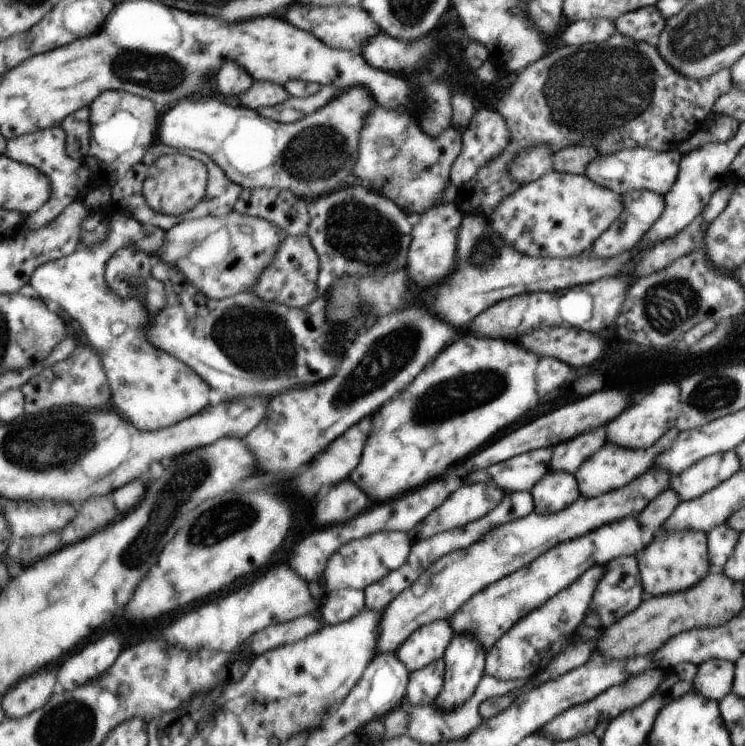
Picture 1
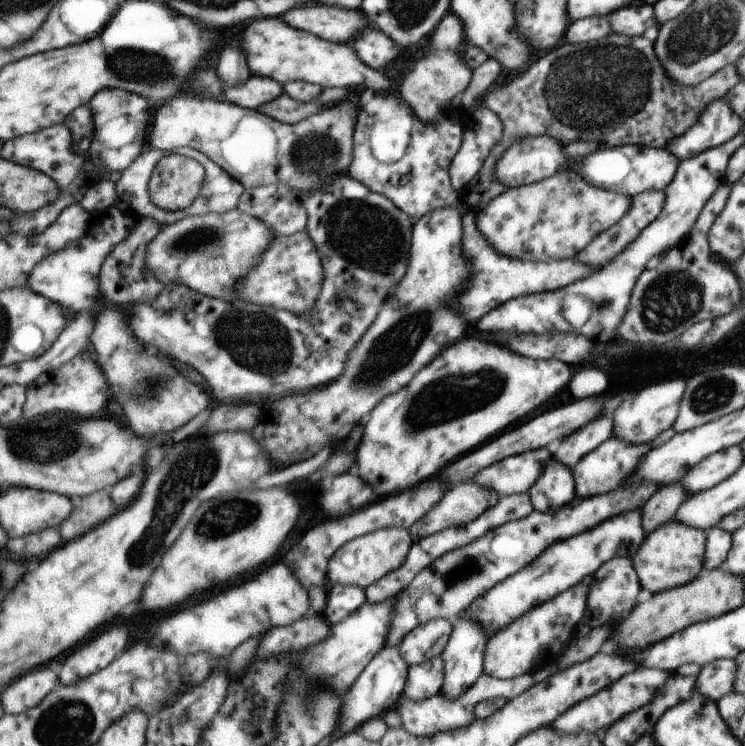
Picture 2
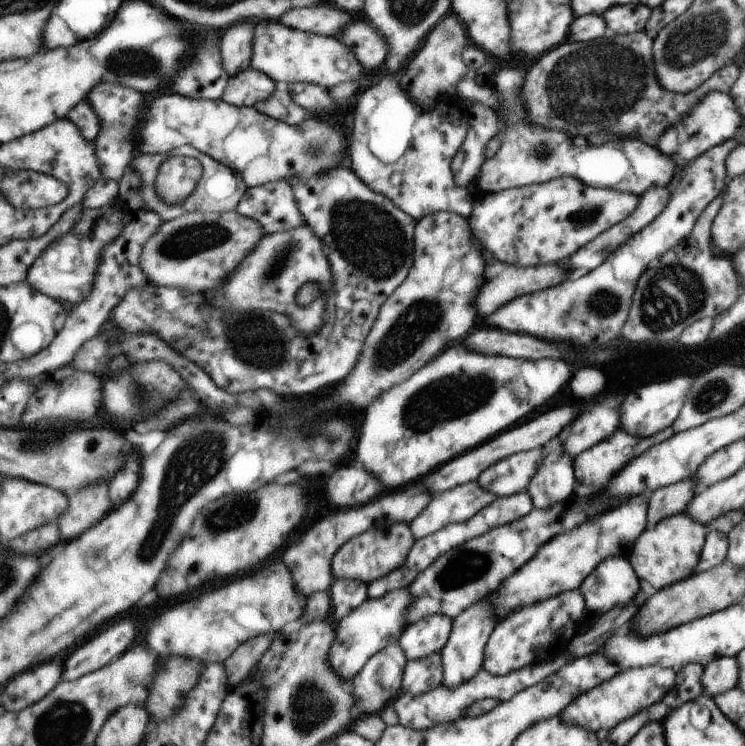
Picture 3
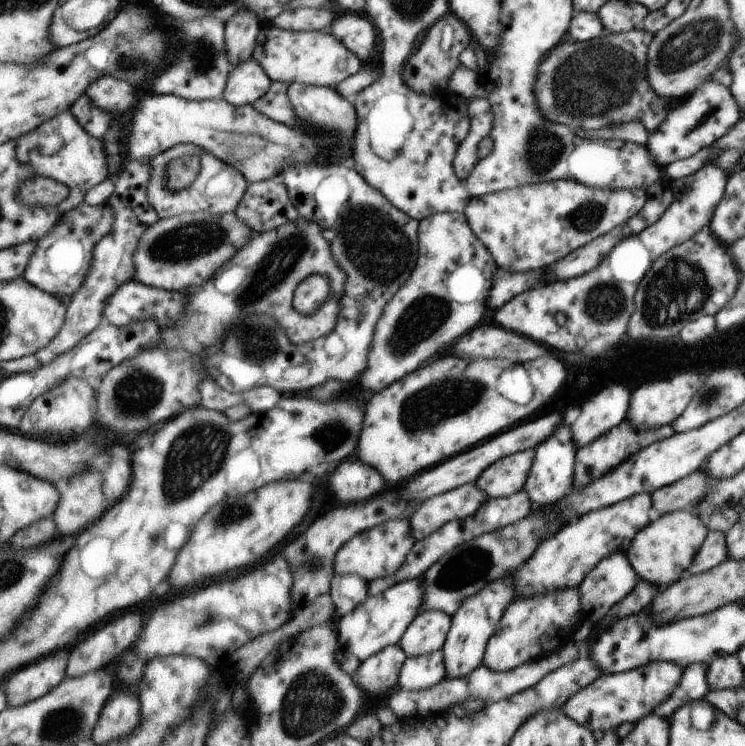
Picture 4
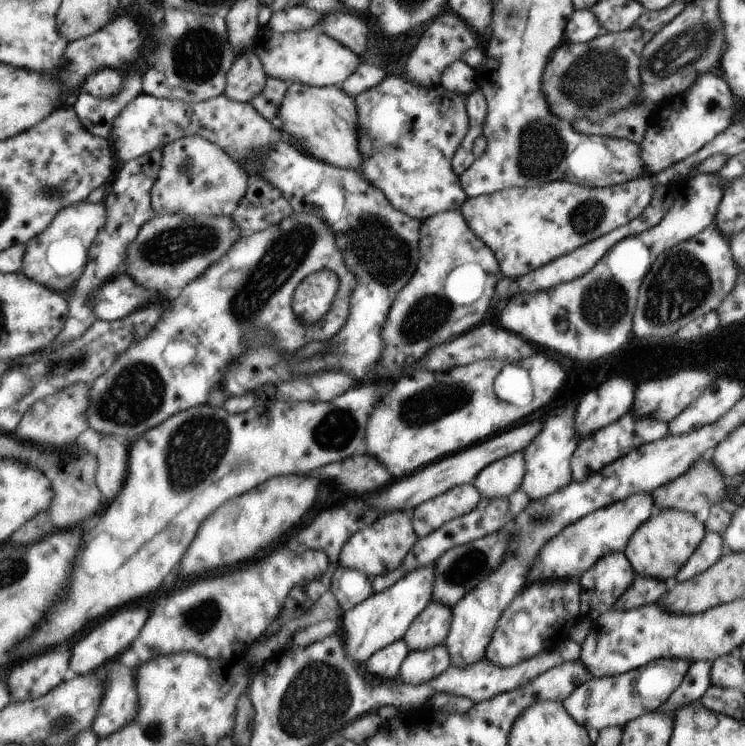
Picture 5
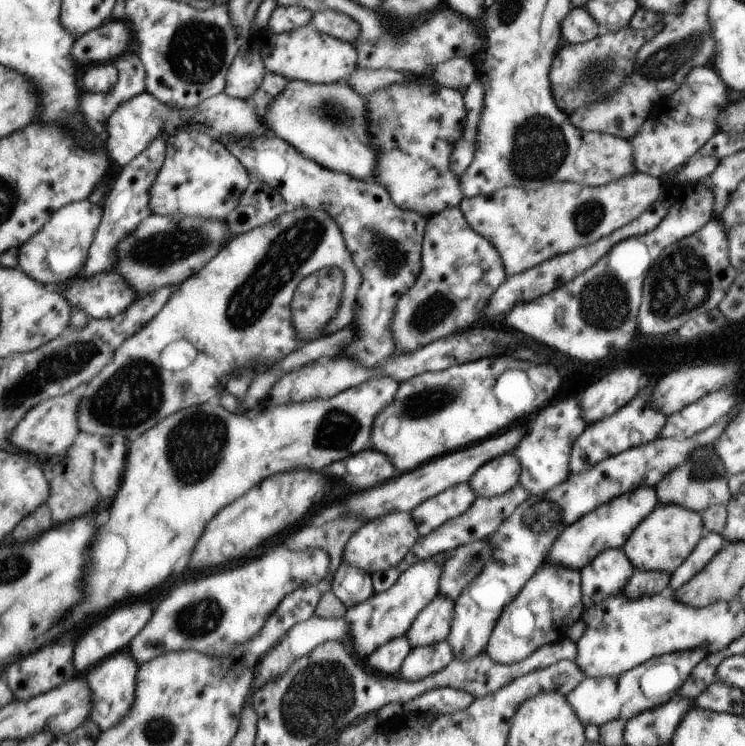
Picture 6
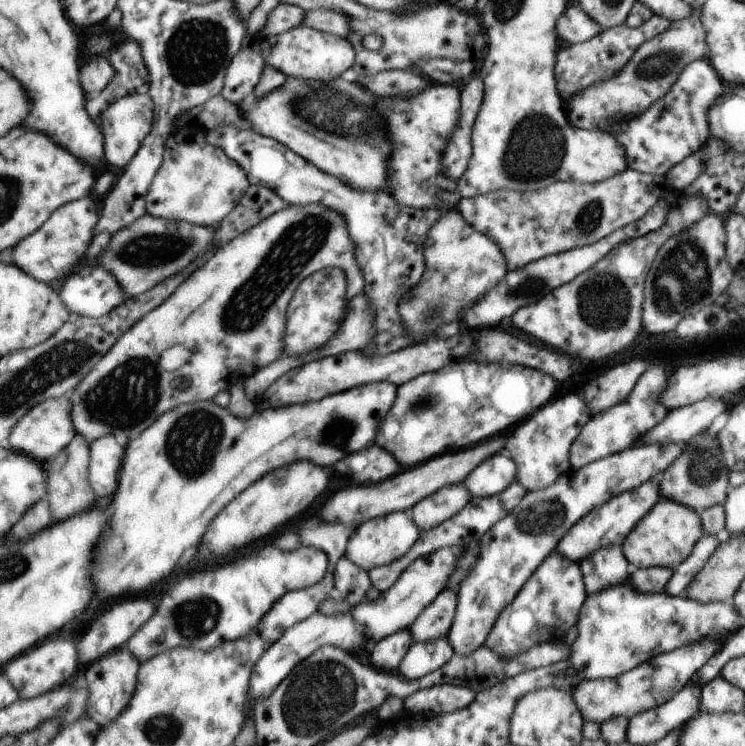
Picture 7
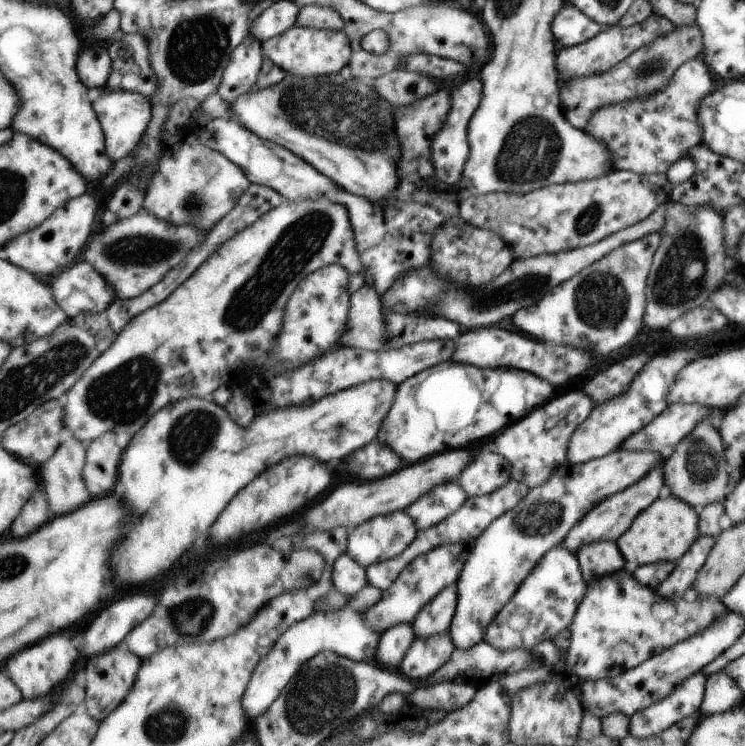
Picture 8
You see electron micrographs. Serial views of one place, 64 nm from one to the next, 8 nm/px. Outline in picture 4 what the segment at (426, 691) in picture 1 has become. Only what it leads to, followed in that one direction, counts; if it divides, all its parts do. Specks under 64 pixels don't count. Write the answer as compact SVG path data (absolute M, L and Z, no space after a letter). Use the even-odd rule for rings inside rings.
M441 650L416 656L405 657L399 674L397 688L403 690L425 690L445 677L445 665Z

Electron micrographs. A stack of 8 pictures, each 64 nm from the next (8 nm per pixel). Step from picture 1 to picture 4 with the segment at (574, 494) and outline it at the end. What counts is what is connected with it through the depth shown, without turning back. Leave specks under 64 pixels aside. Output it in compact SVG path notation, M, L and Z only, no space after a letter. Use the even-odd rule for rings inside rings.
M561 424L560 428L545 438L533 452L532 469L525 480L523 492L527 494L533 509L543 509L555 504L571 490L573 482L573 465L575 464L576 446L572 439L571 426Z

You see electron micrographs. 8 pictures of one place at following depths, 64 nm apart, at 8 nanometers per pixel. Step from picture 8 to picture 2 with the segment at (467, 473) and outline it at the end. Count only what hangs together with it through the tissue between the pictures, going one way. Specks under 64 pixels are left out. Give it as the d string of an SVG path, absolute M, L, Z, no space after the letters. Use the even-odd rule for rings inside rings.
M545 448L535 449L533 452L524 452L503 461L496 462L495 465L487 466L474 478L469 478L469 482L480 483L482 487L495 490L499 496L527 493L532 488L533 483L540 477L545 464L549 462L551 454Z

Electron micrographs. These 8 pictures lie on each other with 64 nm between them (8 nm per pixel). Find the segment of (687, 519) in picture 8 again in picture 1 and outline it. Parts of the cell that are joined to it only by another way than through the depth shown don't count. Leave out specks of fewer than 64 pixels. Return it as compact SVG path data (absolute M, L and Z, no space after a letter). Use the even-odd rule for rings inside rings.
M662 528L656 531L651 542L644 546L637 556L640 582L647 592L654 596L663 594L684 593L692 589L699 578L707 570L707 556L705 556L705 533L695 530L673 530L665 532Z

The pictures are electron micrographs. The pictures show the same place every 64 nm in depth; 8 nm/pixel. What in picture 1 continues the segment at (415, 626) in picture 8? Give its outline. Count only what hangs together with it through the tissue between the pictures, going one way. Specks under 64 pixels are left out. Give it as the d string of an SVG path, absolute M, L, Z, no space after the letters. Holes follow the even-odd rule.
M443 619L420 626L395 650L396 657L407 667L409 674L439 661L452 640L451 624Z

